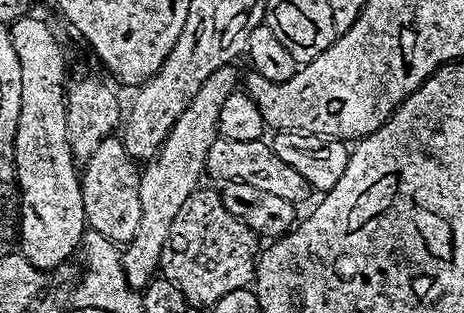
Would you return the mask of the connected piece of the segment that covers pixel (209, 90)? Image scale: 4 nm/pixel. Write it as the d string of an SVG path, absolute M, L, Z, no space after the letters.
M232 65L219 68L202 85L201 91L198 91L198 95L192 100L190 107L183 113L174 128L171 129L171 133L164 141L164 145L157 154L157 157L145 166L140 176L139 195L142 202L142 223L139 224L139 233L135 240L129 242L121 254L128 285L137 291L146 289L148 284L157 276L163 262L164 249L168 243L174 219L177 218L178 213L185 206L190 195L196 192L201 184L200 179L207 170L209 149L218 140L217 127L219 126L220 115L227 99L235 93L237 88L235 85L238 81L238 75L235 69L236 67Z

